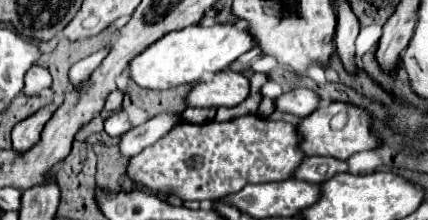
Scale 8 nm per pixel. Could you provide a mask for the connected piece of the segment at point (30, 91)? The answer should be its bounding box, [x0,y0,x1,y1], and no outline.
[22,65,52,97]

